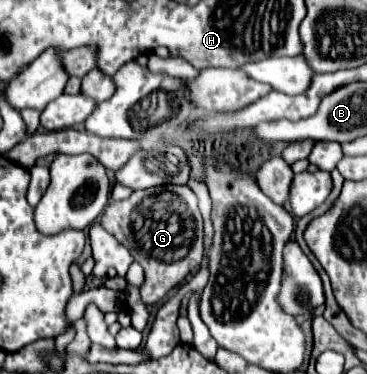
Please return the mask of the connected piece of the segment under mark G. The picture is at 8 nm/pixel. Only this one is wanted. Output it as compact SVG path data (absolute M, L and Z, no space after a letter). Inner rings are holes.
M160 185L134 191L124 201L110 201L100 219L102 227L126 245L132 257L144 267L140 299L154 305L166 298L171 289L202 263L204 257L204 219L196 195L186 185Z

